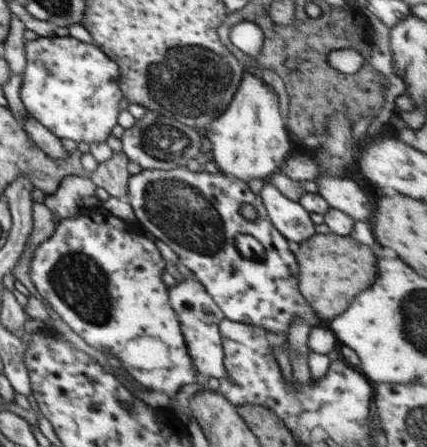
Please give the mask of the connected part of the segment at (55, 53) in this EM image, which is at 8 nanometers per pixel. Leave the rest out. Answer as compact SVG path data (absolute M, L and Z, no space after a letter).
M70 35L40 36L36 40L25 41L25 57L27 63L20 98L27 114L60 139L72 139L77 143L85 141L88 144L106 142L117 125L120 100L124 97L118 84L118 65L110 61L96 45L84 43Z

